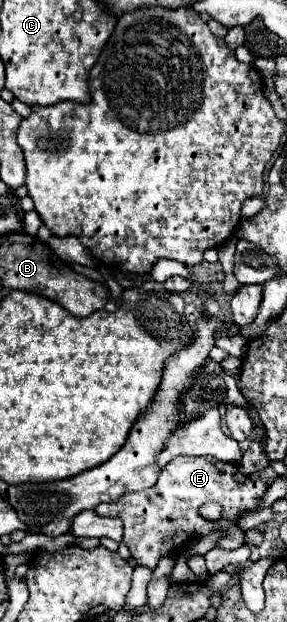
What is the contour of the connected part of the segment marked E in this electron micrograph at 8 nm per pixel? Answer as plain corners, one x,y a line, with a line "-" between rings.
177,456
173,458
159,474
159,480
153,488
127,494
115,504
99,504
95,512
99,516
119,516
125,522
125,536
123,542
129,546
131,556
137,558
141,566
147,566
155,570
161,556
167,554
179,554
183,546
189,544
195,536
205,536
213,532
217,526
227,530
229,534
221,538
221,548
235,550
243,544
243,532
235,526
233,520
221,520
219,524
209,524
199,516
199,506
205,502
217,502
223,506
225,516
239,516
241,512
253,512
261,496
267,490
267,484
257,478
247,478
245,484
237,484
233,480
233,474
237,470
237,464
221,462
211,456

